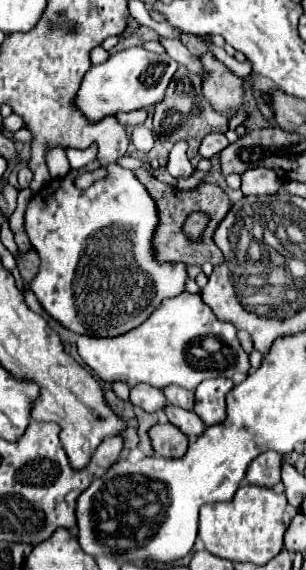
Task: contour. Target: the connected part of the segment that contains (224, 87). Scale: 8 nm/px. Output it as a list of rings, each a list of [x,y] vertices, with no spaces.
[[[204,54],[200,60],[210,72],[210,78],[204,80],[204,96],[212,102],[212,106],[216,106],[216,110],[226,110],[226,108],[236,110],[236,116],[232,116],[230,120],[230,130],[236,130],[236,126],[242,124],[242,120],[246,118],[246,112],[242,110],[242,100],[244,100],[242,80],[234,76],[212,54]]]

